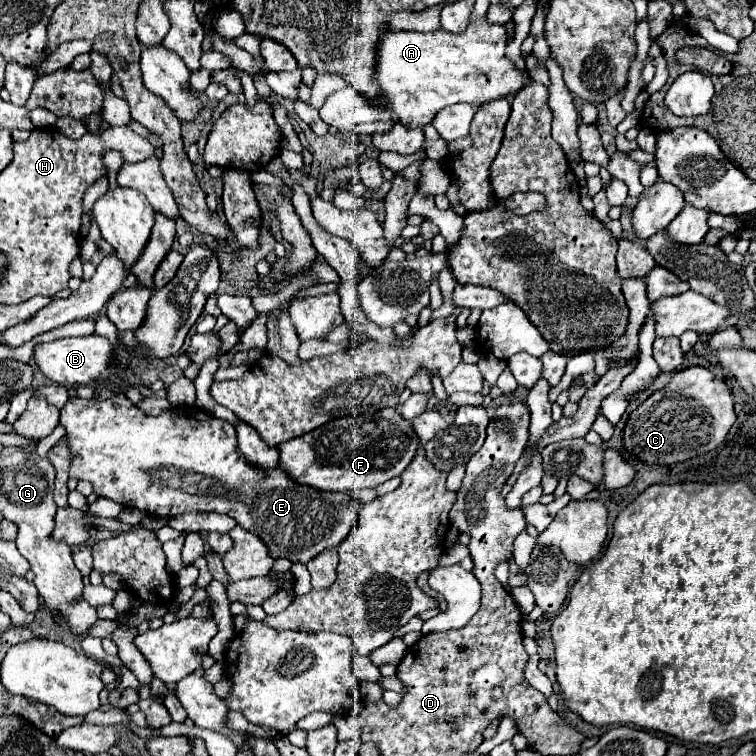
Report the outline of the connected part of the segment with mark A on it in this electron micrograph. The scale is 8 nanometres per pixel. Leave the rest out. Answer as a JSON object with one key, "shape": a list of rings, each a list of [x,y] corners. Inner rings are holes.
{"shape":[[[486,17],[476,19],[460,35],[444,29],[436,33],[388,31],[378,43],[376,81],[384,89],[396,119],[410,129],[423,129],[446,105],[470,103],[482,107],[488,101],[512,99],[528,85],[528,73],[516,69],[506,57],[506,41],[506,27],[488,23]]]}

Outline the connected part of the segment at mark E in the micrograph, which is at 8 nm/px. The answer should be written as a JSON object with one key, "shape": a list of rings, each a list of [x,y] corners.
{"shape":[[[124,395],[90,401],[70,399],[62,409],[60,423],[66,429],[74,455],[70,475],[88,479],[94,485],[94,493],[98,497],[160,517],[174,517],[190,511],[230,515],[242,529],[254,533],[264,541],[264,545],[268,545],[272,559],[282,557],[292,563],[306,565],[322,551],[340,545],[354,529],[356,517],[360,513],[360,503],[354,493],[318,491],[308,485],[294,483],[292,477],[280,469],[280,465],[268,471],[248,465],[238,449],[234,425],[212,417],[204,409],[174,407],[160,413],[158,417],[152,417],[142,413]]]}

